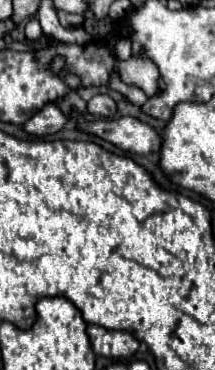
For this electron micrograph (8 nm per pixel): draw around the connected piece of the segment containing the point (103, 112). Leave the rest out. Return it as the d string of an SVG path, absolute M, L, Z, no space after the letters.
M97 94L87 102L87 112L95 118L111 118L117 112L117 106L107 94Z

